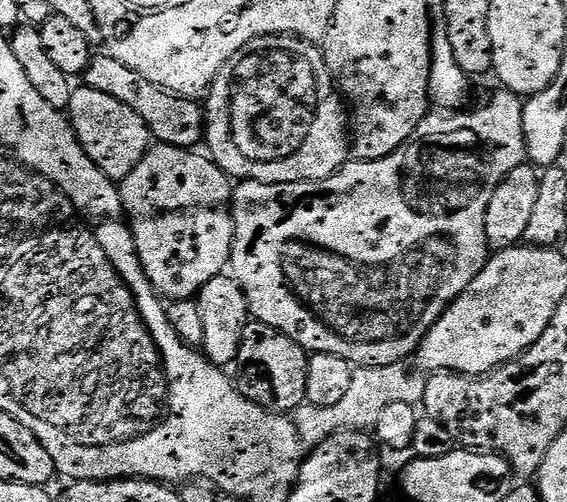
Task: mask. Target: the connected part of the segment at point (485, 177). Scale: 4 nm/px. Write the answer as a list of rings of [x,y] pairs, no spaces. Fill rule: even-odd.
[[[498,90],[498,93],[483,108],[475,112],[458,110],[447,114],[442,110],[431,111],[420,122],[414,135],[401,144],[383,160],[360,160],[347,162],[337,173],[327,180],[305,180],[295,184],[265,184],[255,180],[243,180],[232,188],[232,215],[234,218],[234,241],[230,251],[229,271],[244,290],[246,300],[250,304],[251,317],[292,338],[292,342],[300,345],[307,354],[336,354],[349,364],[359,368],[368,366],[392,366],[410,359],[417,353],[422,340],[432,330],[434,324],[444,310],[484,270],[486,261],[492,255],[488,242],[488,202],[492,202],[492,194],[496,194],[496,186],[512,174],[520,165],[527,163],[526,138],[524,136],[523,101],[512,92]]]

